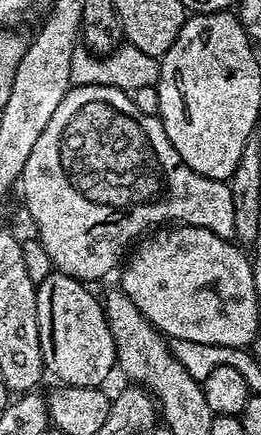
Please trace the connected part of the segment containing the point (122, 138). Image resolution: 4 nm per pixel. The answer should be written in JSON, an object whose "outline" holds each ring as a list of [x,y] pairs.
{"outline":[[[73,85],[67,91],[63,103],[59,103],[59,107],[55,107],[55,115],[51,115],[47,127],[43,127],[43,135],[39,135],[39,139],[35,142],[35,147],[32,148],[31,155],[27,159],[27,167],[23,167],[21,172],[19,190],[21,189],[22,195],[25,196],[25,209],[29,212],[30,219],[37,224],[37,237],[41,240],[46,255],[57,264],[54,265],[56,272],[65,273],[68,277],[75,277],[82,283],[94,283],[93,281],[99,280],[100,277],[107,276],[113,268],[116,270],[122,264],[127,250],[142,234],[154,227],[164,226],[166,223],[203,227],[226,239],[232,238],[235,234],[235,207],[231,200],[231,187],[226,182],[212,181],[191,171],[191,167],[187,167],[187,163],[183,163],[179,151],[175,151],[171,139],[167,139],[167,131],[163,127],[160,116],[154,115],[152,112],[150,112],[151,114],[144,113],[132,99],[134,98],[128,92],[117,89],[115,86]]]}

